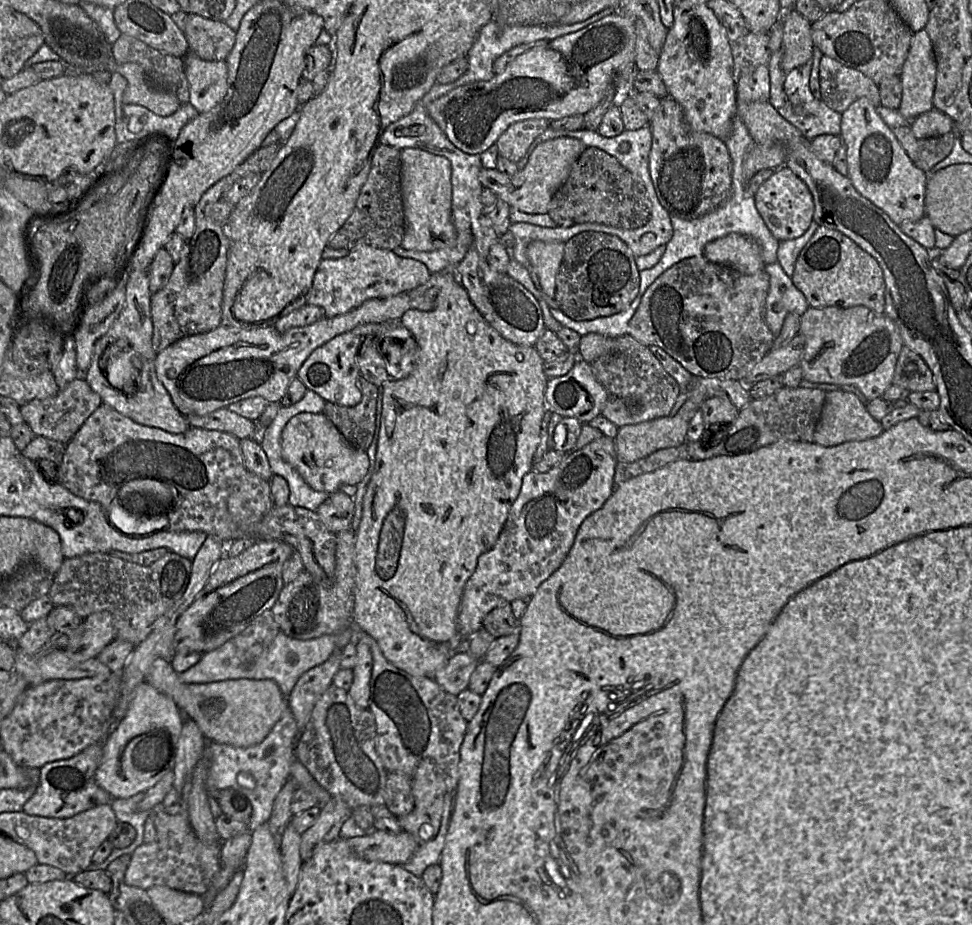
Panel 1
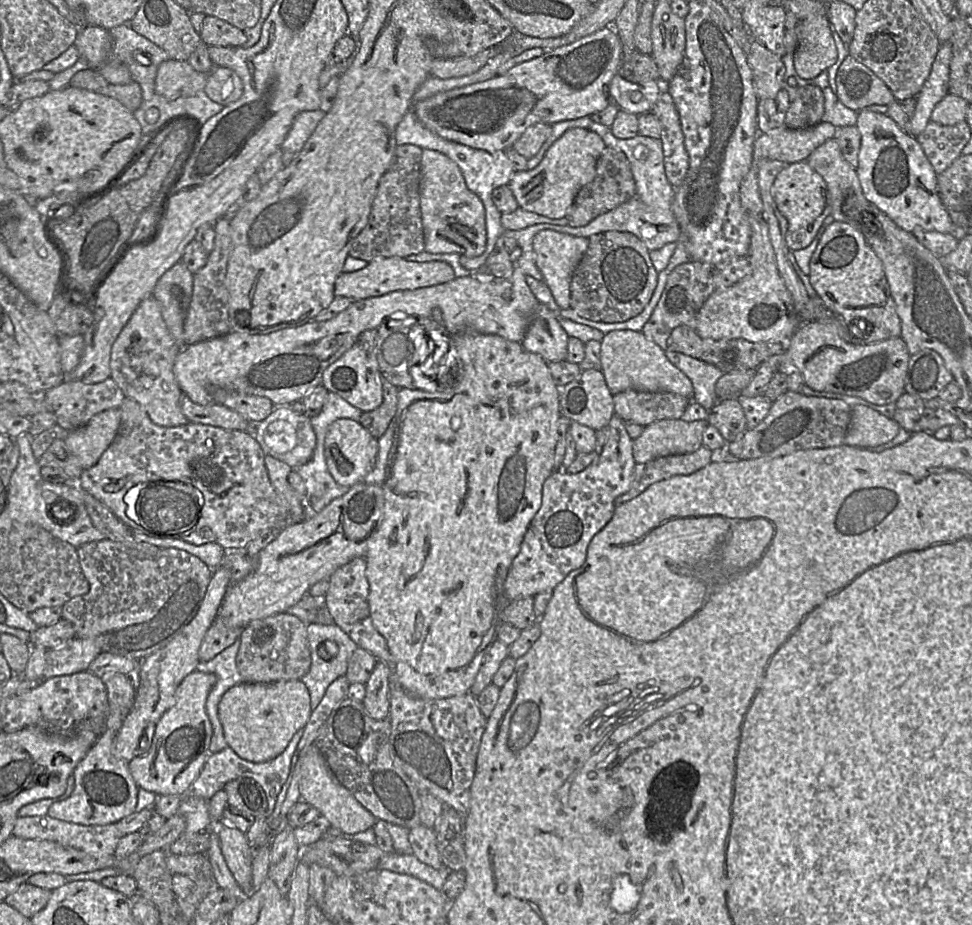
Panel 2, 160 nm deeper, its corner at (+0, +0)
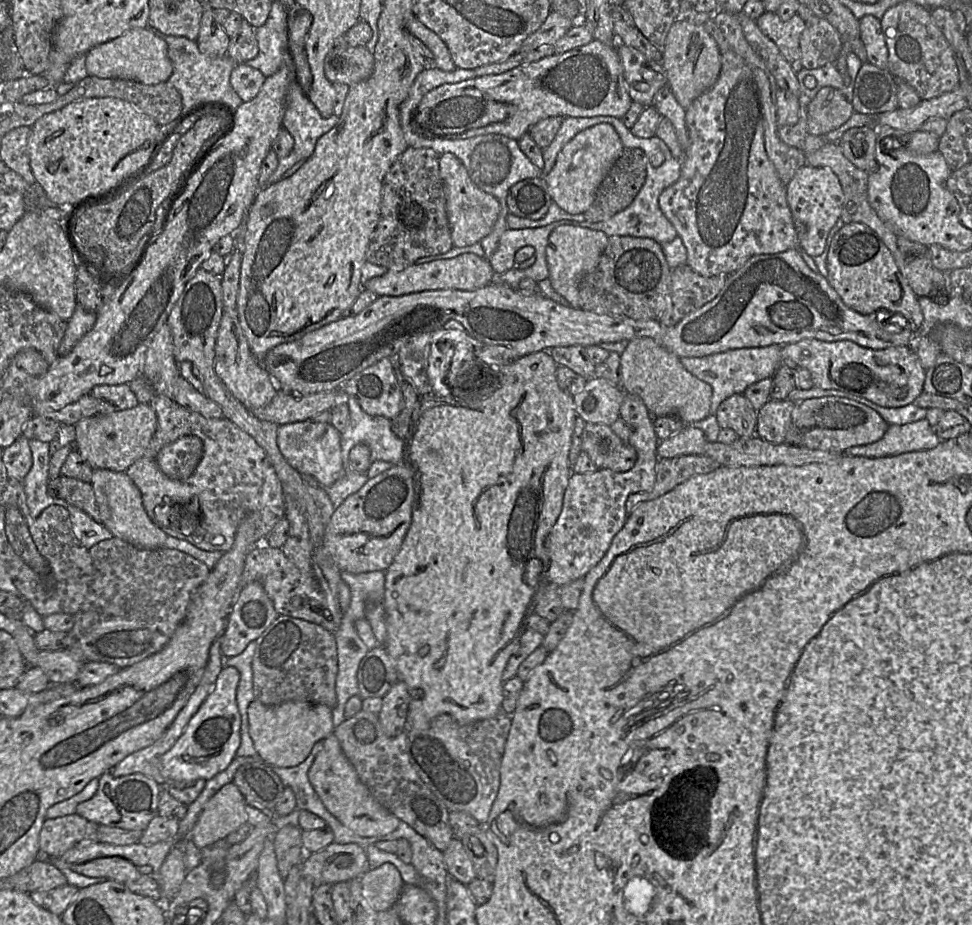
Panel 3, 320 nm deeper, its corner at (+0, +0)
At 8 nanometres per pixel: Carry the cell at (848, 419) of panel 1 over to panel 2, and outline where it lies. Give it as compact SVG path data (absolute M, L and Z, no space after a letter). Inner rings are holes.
M864 405L852 407L850 424L844 444L860 448L874 448L893 440L900 425L892 418Z

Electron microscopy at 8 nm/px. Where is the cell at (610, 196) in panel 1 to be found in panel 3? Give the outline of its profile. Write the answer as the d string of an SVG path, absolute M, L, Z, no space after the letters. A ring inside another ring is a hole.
M624 148L599 185L592 205L584 212L584 221L605 221L626 209L645 182L646 165L642 150Z

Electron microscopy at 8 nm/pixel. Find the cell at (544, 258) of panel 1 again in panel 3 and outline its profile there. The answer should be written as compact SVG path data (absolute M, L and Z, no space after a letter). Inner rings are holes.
M568 224L555 228L549 235L546 247L548 278L553 289L564 297L571 307L580 307L579 283L583 276L595 267L608 241L609 237L602 231Z

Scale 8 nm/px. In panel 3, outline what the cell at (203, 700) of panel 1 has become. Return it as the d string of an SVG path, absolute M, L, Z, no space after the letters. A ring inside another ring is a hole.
M255 699L248 705L247 718L254 747L263 762L271 767L299 765L317 743L333 734L335 728L330 707L306 701L287 701L267 706Z

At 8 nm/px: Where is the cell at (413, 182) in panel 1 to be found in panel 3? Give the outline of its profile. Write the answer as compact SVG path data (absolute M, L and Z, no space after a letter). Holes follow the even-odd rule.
M452 153L440 155L440 176L446 195L446 212L454 247L479 243L488 236L500 213L500 204L491 194L479 189L471 180L464 164Z

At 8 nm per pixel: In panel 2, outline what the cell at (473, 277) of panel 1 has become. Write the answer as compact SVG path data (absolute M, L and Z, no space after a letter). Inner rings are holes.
M540 303L538 315L530 323L521 345L526 351L539 354L548 363L561 362L566 361L569 338L567 332L559 324L556 313Z

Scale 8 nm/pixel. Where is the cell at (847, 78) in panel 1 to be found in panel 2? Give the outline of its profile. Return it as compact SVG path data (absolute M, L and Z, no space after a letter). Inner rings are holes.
M851 56L838 68L835 94L845 107L856 112L873 105L889 106L895 101L883 80Z

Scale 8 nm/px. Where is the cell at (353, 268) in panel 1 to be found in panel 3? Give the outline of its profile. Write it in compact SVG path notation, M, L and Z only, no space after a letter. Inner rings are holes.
M465 253L453 258L435 260L424 264L413 264L403 269L388 269L385 274L365 282L363 289L378 296L402 296L441 289L473 291L493 282L496 275L488 258L480 257L474 253Z

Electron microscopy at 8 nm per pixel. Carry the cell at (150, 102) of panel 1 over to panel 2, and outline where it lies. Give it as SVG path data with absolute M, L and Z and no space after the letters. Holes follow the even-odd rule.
M168 59L158 67L155 92L170 101L195 96L204 89L208 74L196 71L188 61Z

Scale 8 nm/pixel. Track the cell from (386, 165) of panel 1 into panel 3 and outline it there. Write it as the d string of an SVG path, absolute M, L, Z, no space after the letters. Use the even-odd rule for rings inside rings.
M408 147L393 163L384 177L380 218L371 236L366 260L388 269L403 269L426 256L435 256L451 250L454 245L446 212L444 183L439 170L440 154L431 148Z

